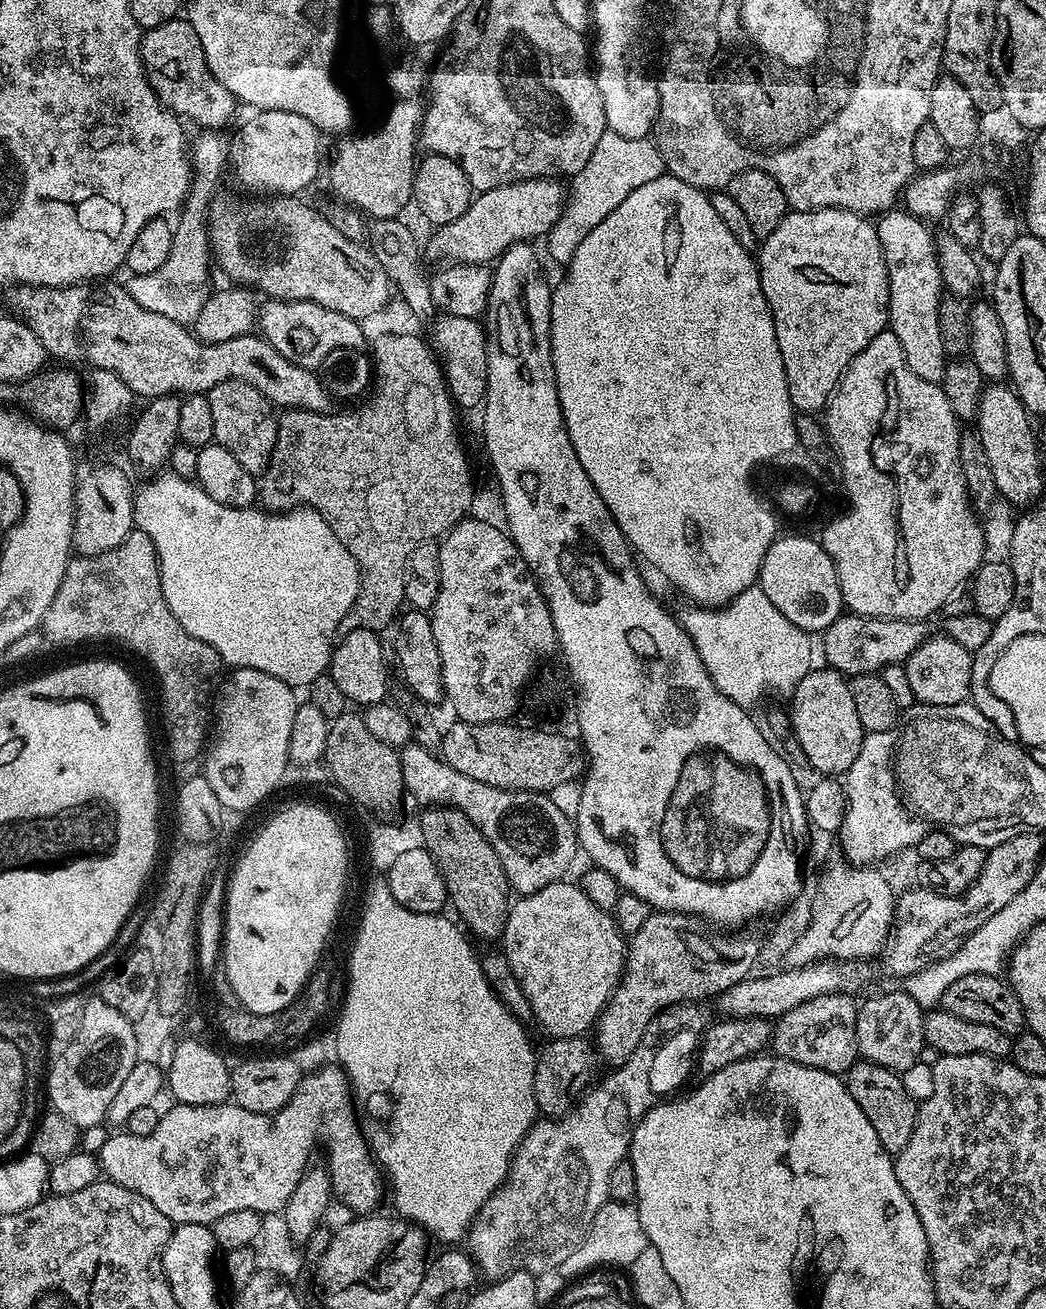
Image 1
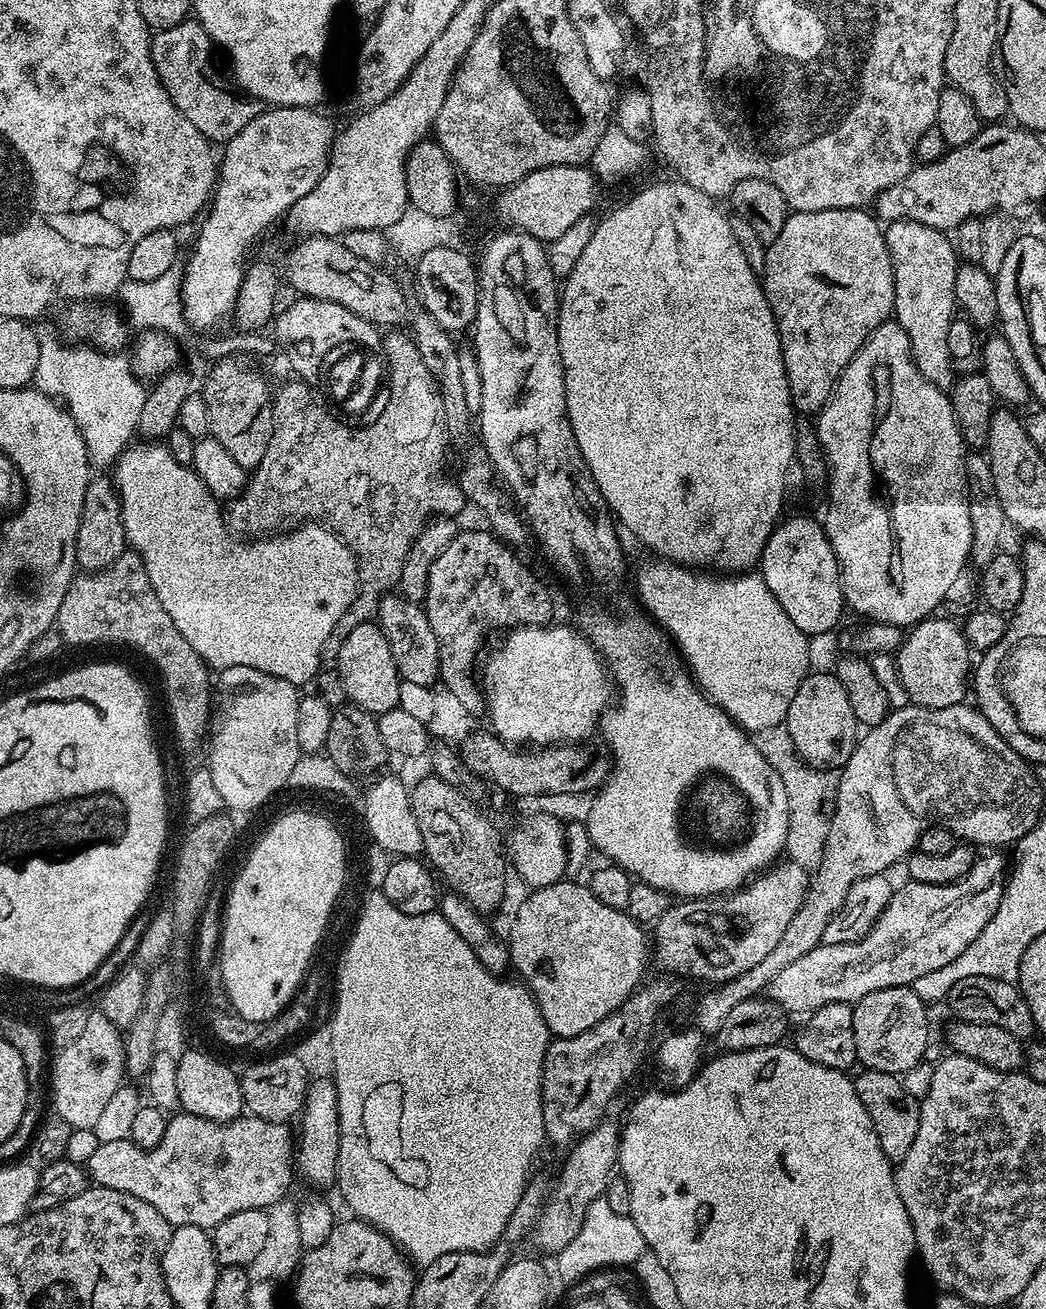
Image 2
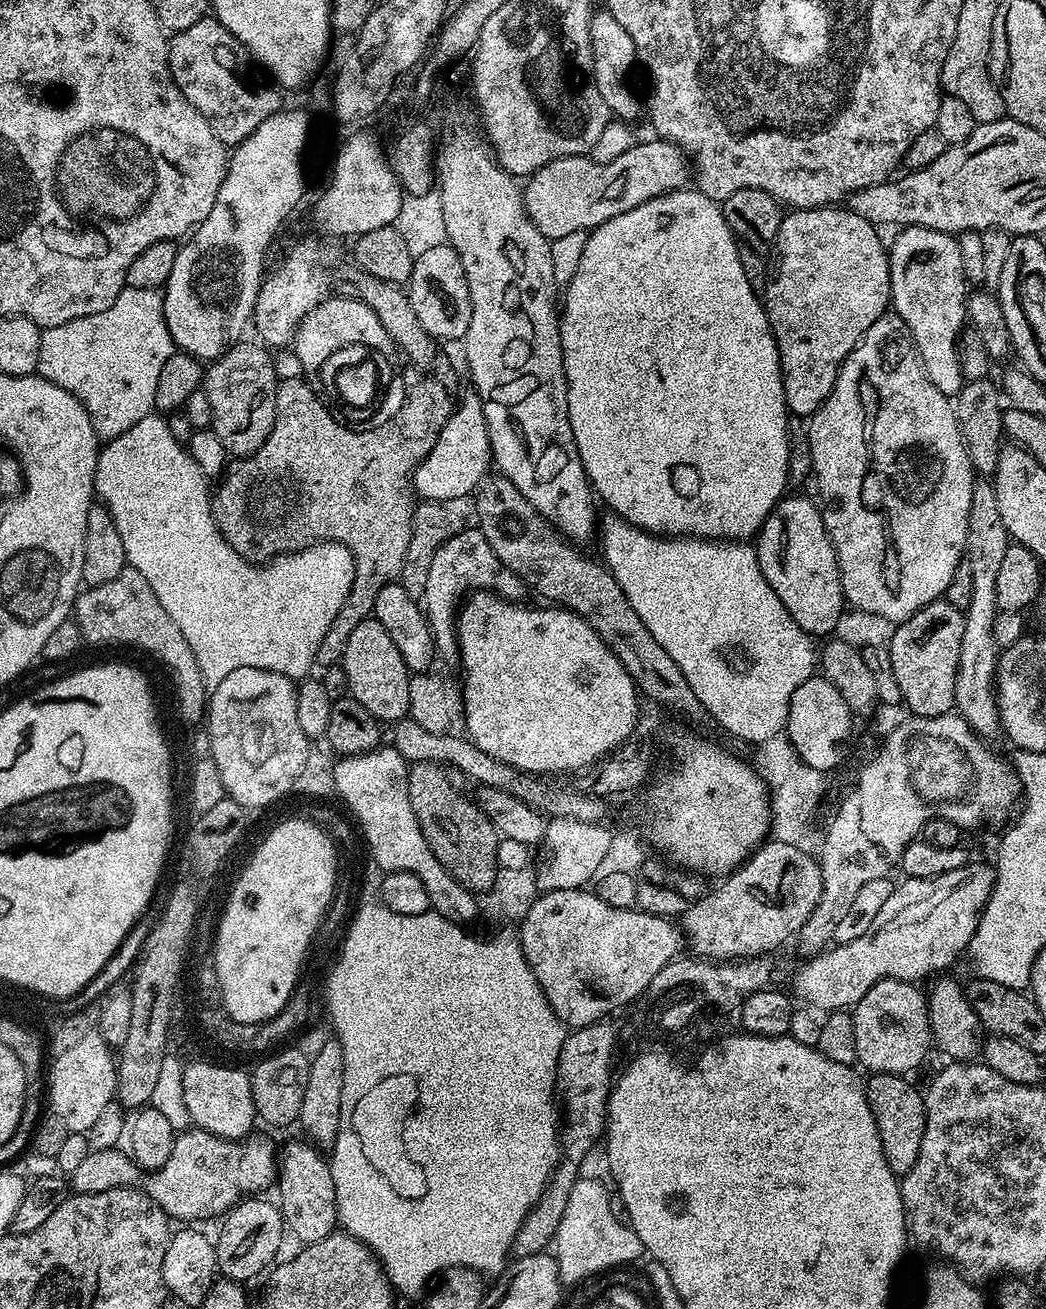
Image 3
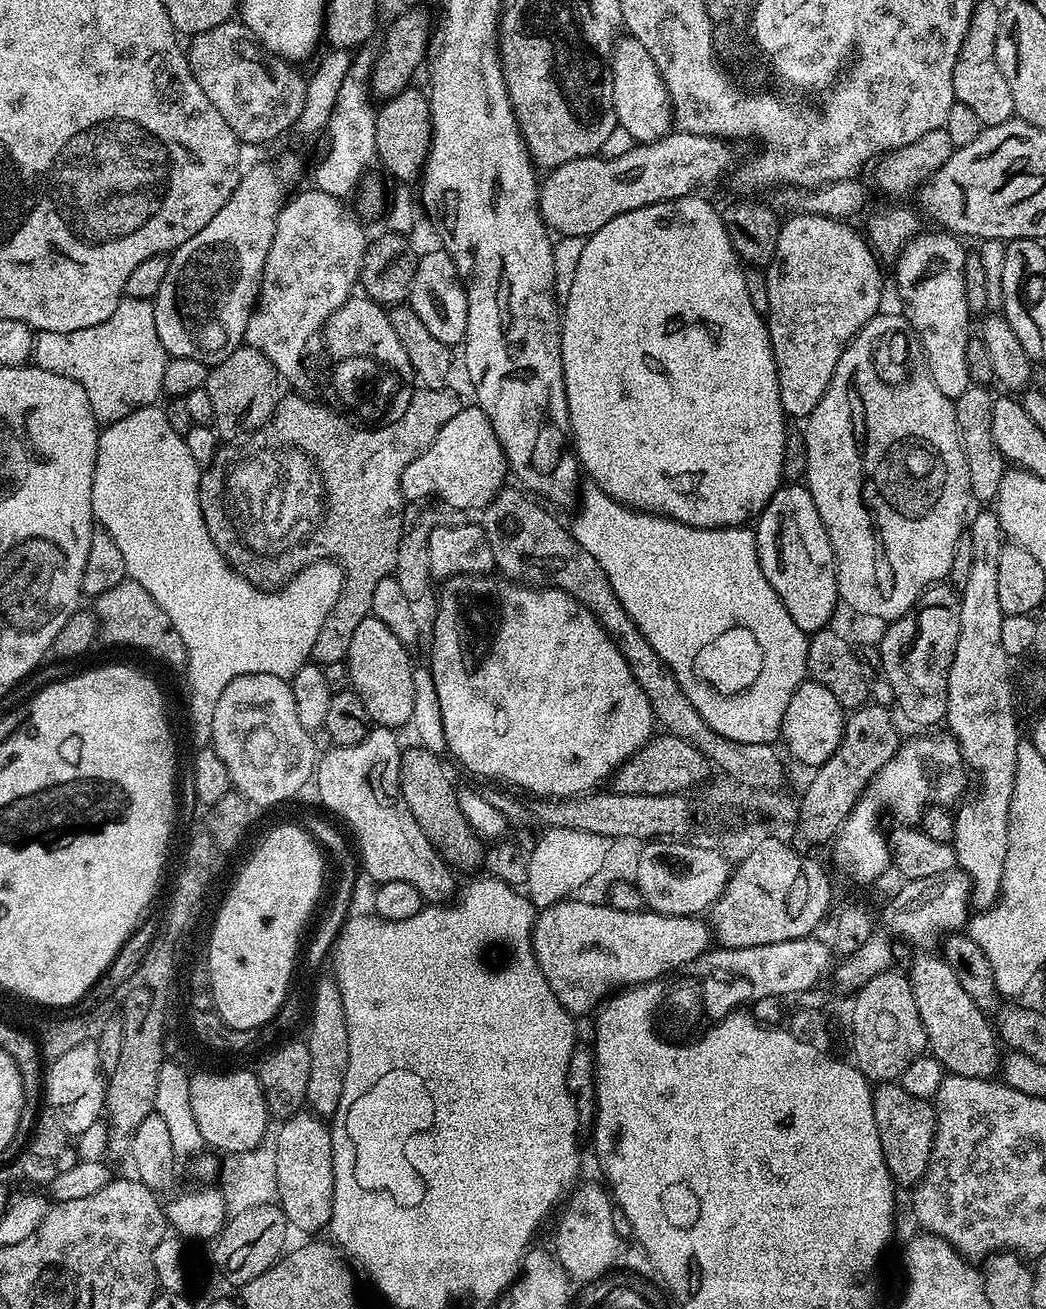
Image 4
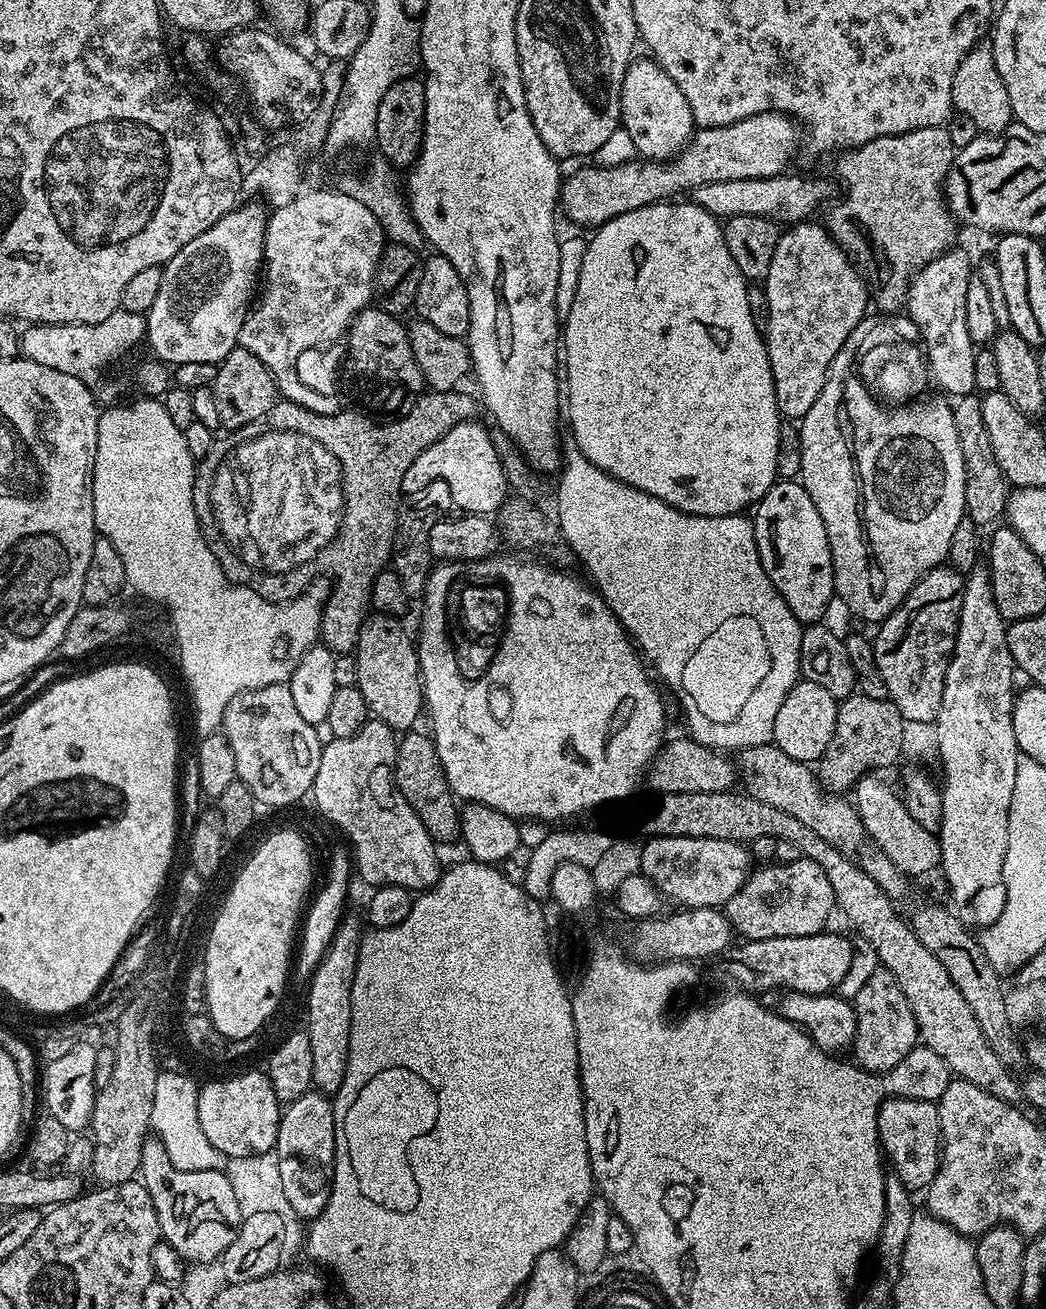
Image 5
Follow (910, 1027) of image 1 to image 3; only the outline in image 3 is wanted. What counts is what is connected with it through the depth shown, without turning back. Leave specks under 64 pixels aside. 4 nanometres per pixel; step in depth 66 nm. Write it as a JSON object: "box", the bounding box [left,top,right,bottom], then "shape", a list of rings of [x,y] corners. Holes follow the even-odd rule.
{"box":[850,980,931,1075],"shape":[[[879,980],[854,1005],[850,1017],[855,1040],[857,1065],[867,1073],[909,1075],[931,1049],[931,1028],[925,993],[907,980]]]}

